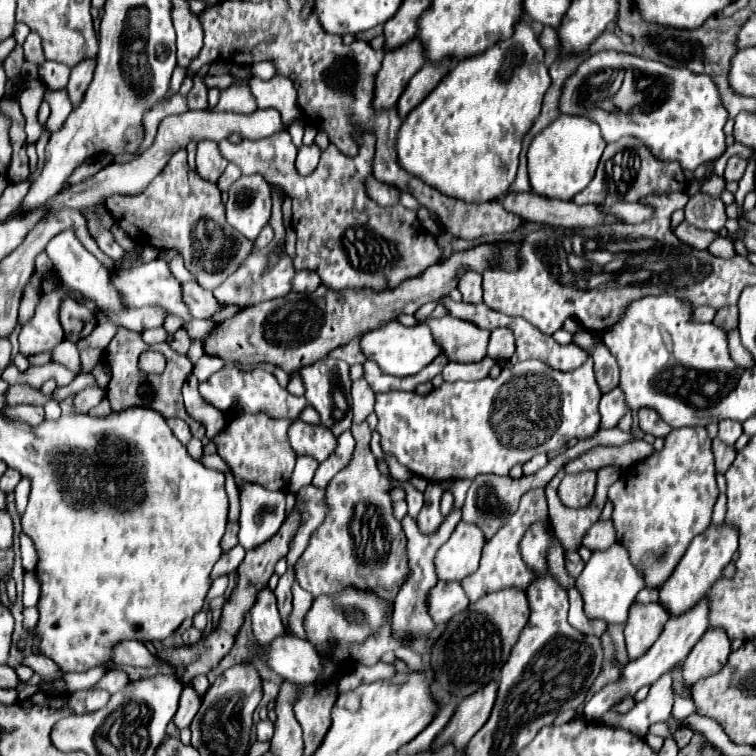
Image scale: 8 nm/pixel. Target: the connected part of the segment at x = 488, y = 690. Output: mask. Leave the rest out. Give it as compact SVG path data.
M492 680L490 684L486 684L484 688L474 692L474 696L464 698L460 702L456 714L448 722L448 726L432 742L432 748L438 748L438 744L442 744L442 740L454 740L454 744L458 744L458 748L464 748L472 740L472 736L490 718L492 706L496 702L496 692L498 692L498 682Z

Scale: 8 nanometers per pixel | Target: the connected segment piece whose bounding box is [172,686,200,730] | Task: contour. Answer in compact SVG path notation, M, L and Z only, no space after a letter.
M186 686L186 688L182 690L180 706L178 706L178 712L174 714L172 722L174 722L180 730L182 730L182 728L188 728L190 722L192 722L192 718L194 718L196 712L198 712L198 708L200 708L200 698L196 696L196 692L194 692L192 686Z

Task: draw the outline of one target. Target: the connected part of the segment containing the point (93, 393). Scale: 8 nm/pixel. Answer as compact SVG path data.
M88 386L84 390L80 390L74 396L74 410L80 414L86 414L90 408L98 406L102 400L106 398L106 390L98 388L98 386Z

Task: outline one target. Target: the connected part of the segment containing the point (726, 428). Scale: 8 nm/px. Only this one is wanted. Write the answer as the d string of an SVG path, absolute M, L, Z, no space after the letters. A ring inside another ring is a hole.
M722 420L722 424L718 424L718 426L720 426L718 438L728 446L734 446L734 442L742 436L742 424L738 424L738 422Z

